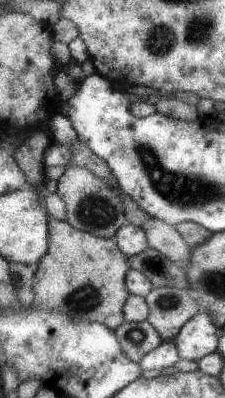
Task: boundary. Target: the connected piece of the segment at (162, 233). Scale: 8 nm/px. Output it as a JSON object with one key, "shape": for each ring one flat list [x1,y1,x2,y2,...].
{"shape":[[154,218,142,228,147,232,151,247,159,250,168,259,177,262,183,269,190,266,192,248,174,224]]}

